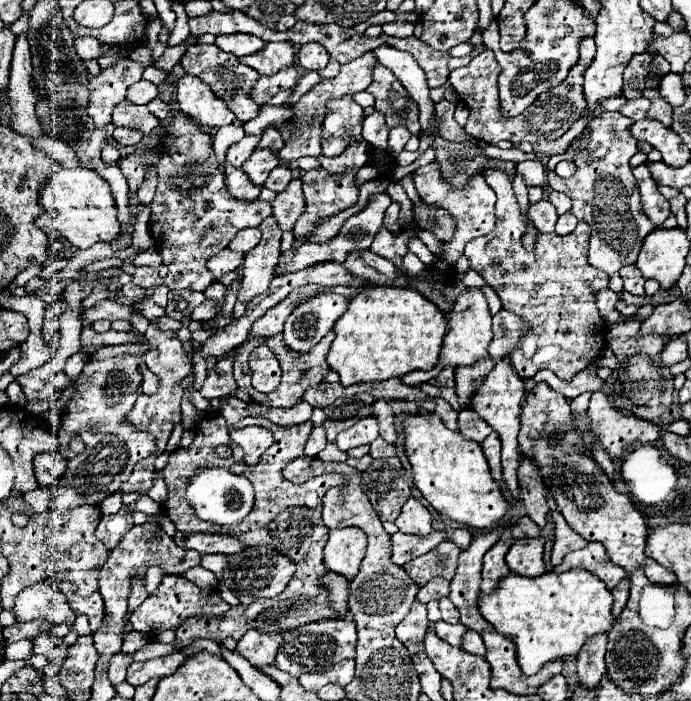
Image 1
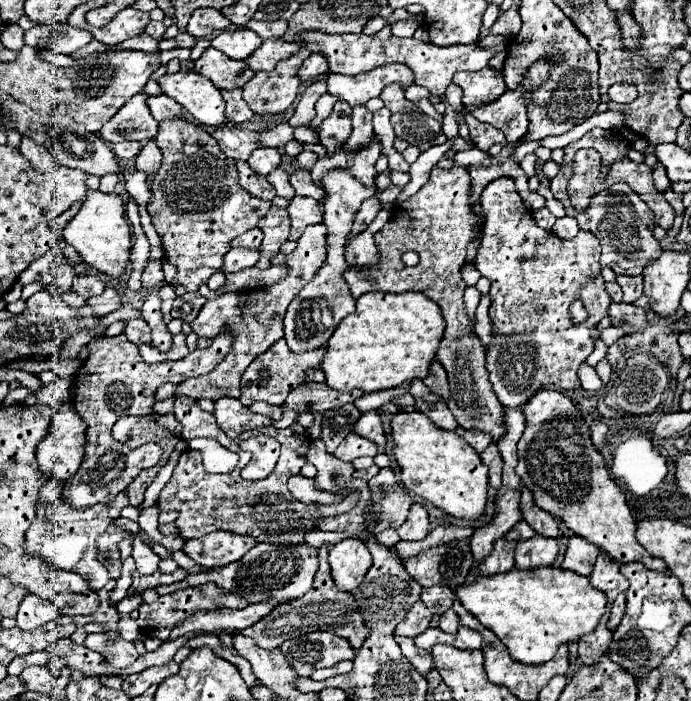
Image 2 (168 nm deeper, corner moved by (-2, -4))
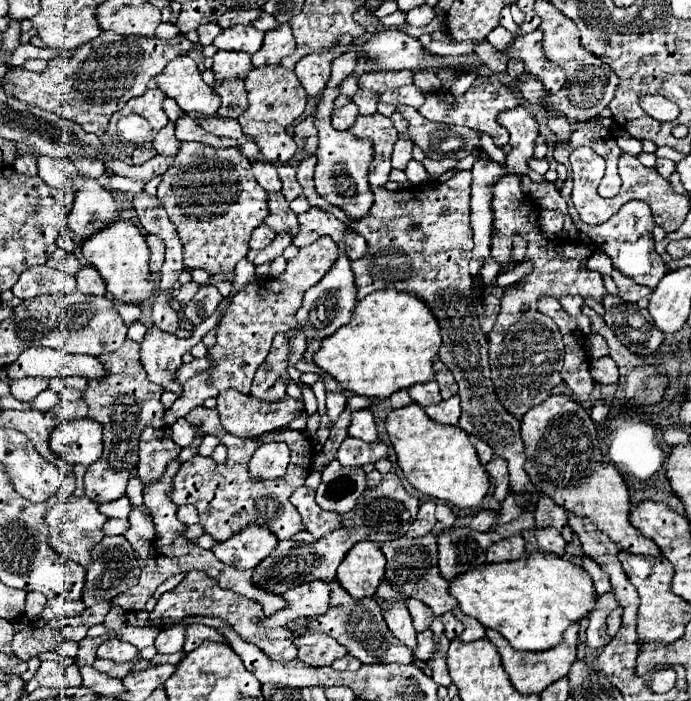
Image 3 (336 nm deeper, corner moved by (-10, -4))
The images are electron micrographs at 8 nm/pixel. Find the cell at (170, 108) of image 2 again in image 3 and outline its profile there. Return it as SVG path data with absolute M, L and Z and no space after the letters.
M181 114L177 120L175 120L175 136L179 140L195 140L195 142L203 142L203 144L209 144L209 146L215 146L215 148L221 148L221 146L237 146L235 140L227 140L227 138L215 138L213 134L205 132L201 128L201 124L187 116L187 114Z

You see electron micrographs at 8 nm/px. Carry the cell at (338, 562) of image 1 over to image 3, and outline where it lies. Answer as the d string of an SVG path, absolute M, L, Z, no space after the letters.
M375 542L355 544L337 568L339 584L353 596L373 596L385 574L385 556Z

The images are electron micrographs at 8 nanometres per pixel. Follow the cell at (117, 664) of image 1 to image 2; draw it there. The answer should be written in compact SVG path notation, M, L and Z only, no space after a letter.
M89 634L85 640L87 648L99 652L112 666L123 669L137 660L137 650L133 642L127 642L123 638L109 641L104 634Z

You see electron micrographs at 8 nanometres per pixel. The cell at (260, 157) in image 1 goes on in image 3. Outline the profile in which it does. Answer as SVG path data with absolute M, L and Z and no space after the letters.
M281 64L261 66L247 76L245 88L249 94L249 108L239 116L239 124L243 126L243 132L255 138L255 142L261 148L263 160L271 164L289 162L297 150L297 144L291 136L287 136L287 126L303 114L307 104L307 94L299 84L295 72L283 68Z

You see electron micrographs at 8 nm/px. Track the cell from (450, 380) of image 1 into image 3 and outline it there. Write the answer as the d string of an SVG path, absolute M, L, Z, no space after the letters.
M437 360L437 362L433 364L433 370L435 370L435 374L437 374L435 380L439 382L439 388L441 388L441 396L443 396L443 400L455 396L455 394L457 394L457 384L455 384L455 378L453 378L453 374L449 372L449 368L447 368L441 360Z

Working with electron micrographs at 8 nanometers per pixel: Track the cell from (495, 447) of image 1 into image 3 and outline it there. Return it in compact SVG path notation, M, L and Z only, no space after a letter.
M493 458L491 462L487 462L485 464L485 468L487 468L487 472L495 478L495 482L497 482L497 486L495 486L495 500L503 500L505 496L507 496L507 492L509 492L509 472L507 472L507 462L503 460L503 458Z

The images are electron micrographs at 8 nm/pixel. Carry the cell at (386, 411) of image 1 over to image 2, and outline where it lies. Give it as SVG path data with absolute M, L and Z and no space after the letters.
M375 410L363 412L361 418L357 420L353 432L359 434L359 436L363 436L363 438L367 438L367 440L371 440L371 442L375 442L379 448L385 446L383 424L381 424L381 418L379 418L379 414Z

